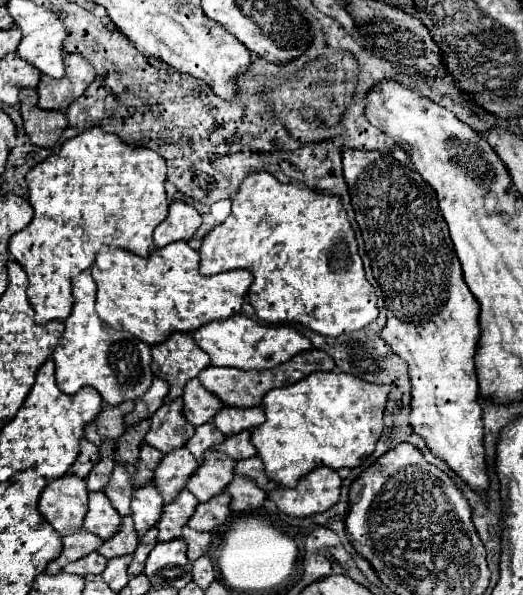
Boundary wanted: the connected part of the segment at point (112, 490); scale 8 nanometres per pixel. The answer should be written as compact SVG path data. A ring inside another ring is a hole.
M115 466L113 476L111 476L111 484L107 484L105 494L107 498L113 502L113 506L117 508L117 512L121 516L129 516L131 514L131 496L133 496L133 480L135 476L135 466Z

